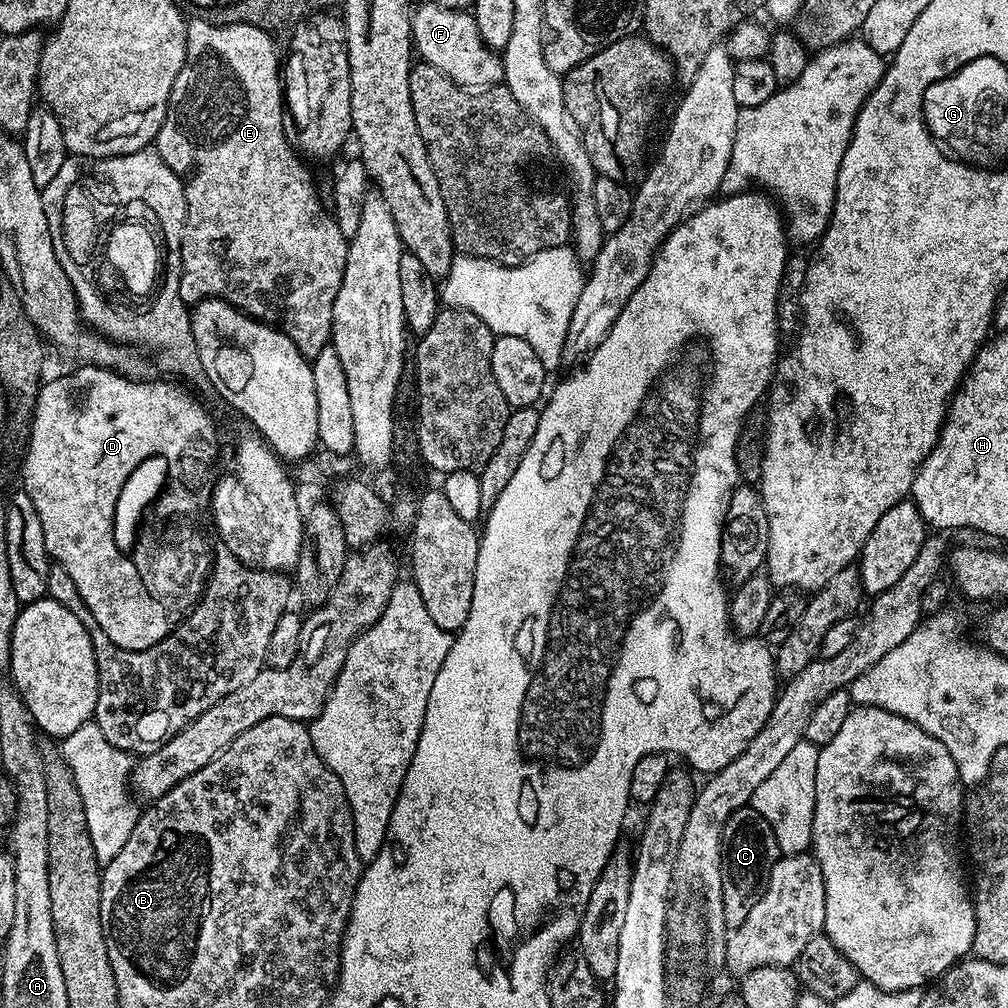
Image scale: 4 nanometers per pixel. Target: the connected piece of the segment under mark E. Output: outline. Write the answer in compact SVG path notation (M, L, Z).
M189 19L186 62L182 70L178 70L178 78L174 78L166 118L158 130L154 147L156 153L166 162L166 166L170 166L170 170L174 170L174 174L184 181L188 219L184 225L184 239L180 245L182 250L180 296L185 304L195 306L201 300L224 300L227 304L232 304L241 312L245 312L253 320L263 320L264 323L285 332L296 343L298 350L304 356L311 358L329 347L332 339L334 298L338 298L338 286L342 286L342 274L346 270L349 237L342 234L335 215L326 207L325 201L324 204L320 201L320 196L312 185L312 176L308 173L307 166L299 160L301 157L293 141L291 144L287 134L284 133L284 96L280 93L280 56L276 53L276 44L272 40L275 40L273 33L264 32L258 26L244 24L218 26L198 19Z

